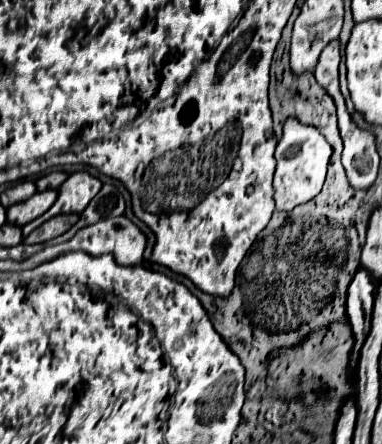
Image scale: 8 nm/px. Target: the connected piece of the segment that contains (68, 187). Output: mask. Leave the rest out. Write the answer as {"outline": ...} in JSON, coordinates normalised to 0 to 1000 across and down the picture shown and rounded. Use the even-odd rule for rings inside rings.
{"outline":[[[228,385],[186,390],[181,403],[160,417],[144,462],[128,475],[118,475],[118,484],[107,484],[107,489],[86,493],[76,507],[65,507],[60,529],[71,534],[86,516],[113,507],[139,484],[154,484],[154,480],[217,480],[217,471],[233,462],[233,453],[254,439],[259,426],[264,426],[264,408],[254,399],[243,399],[243,394],[233,394]]]}

